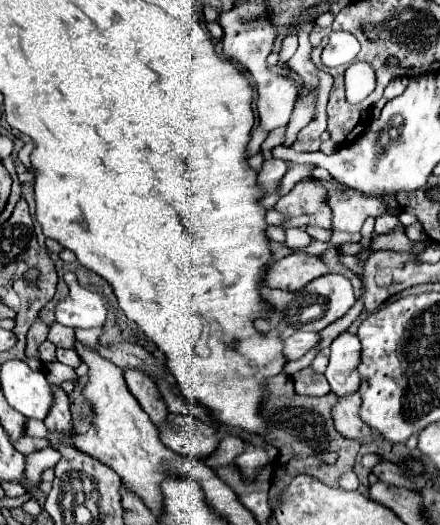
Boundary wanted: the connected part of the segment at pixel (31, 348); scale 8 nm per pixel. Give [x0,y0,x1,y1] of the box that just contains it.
[26,317,48,358]

